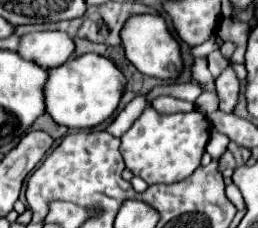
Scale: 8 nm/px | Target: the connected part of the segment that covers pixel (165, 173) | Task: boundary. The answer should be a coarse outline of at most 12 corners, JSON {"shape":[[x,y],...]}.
{"shape":[[152,107],[122,135],[126,167],[148,185],[198,169],[210,121]]}

